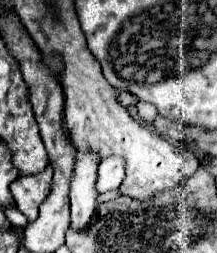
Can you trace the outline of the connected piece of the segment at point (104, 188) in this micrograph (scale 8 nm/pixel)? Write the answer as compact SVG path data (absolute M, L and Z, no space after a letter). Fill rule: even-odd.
M106 156L100 162L100 178L98 178L98 192L108 192L114 190L122 184L124 180L124 158L122 156Z

